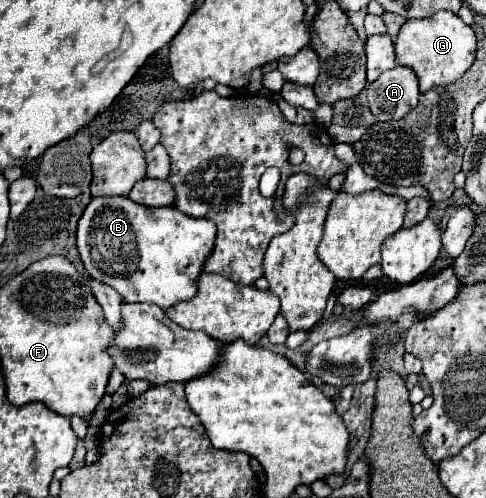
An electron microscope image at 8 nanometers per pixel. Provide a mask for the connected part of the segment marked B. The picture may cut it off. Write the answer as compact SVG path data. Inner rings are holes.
M105 196L93 198L83 210L77 224L77 250L87 274L115 288L125 302L147 302L165 310L195 296L195 278L201 272L205 258L213 250L215 234L217 228L211 220L191 218L179 212L175 206L147 208L143 204L135 204L127 196Z

